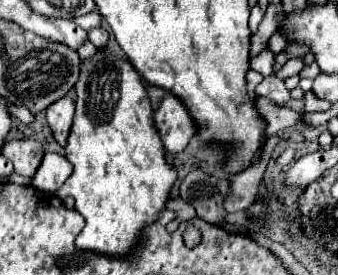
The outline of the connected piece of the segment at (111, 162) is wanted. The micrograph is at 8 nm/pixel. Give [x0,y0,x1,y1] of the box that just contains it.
[54,50,176,258]

